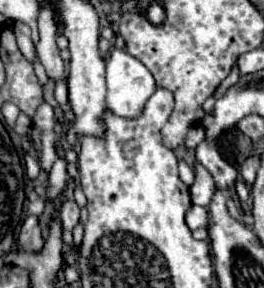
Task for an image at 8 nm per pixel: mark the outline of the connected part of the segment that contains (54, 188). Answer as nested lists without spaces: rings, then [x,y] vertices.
[[[62,154],[62,156],[58,156],[58,160],[54,162],[54,166],[48,174],[48,200],[56,198],[60,194],[60,190],[64,188],[64,170],[66,170],[66,158]]]

